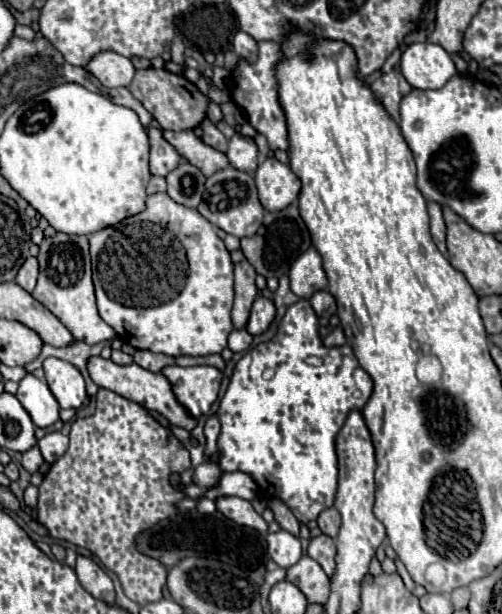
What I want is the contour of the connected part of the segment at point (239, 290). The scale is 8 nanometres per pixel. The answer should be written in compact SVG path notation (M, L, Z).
M243 259L235 265L235 305L233 305L233 327L245 329L251 313L251 305L257 299L255 269Z

